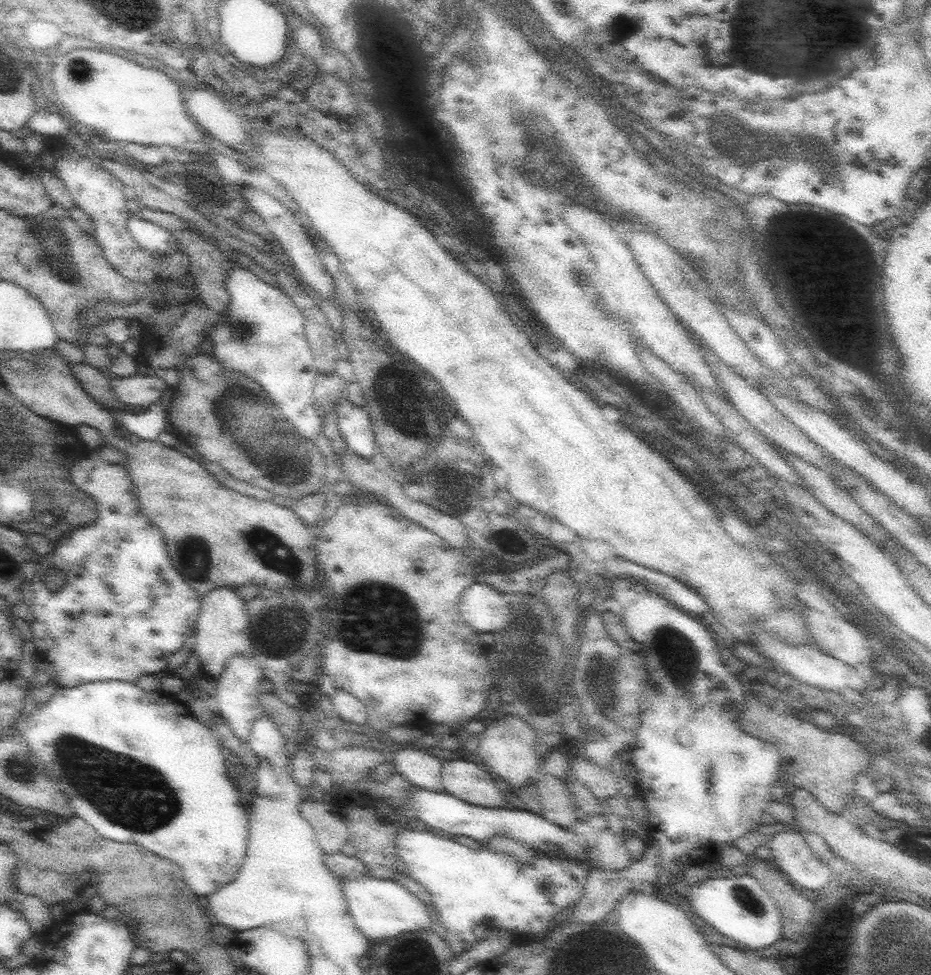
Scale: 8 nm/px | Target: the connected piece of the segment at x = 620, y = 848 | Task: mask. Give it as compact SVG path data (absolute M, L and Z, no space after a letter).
M605 828L599 838L593 844L593 862L599 862L599 866L603 866L603 870L623 870L633 862L633 856L627 852L625 848L625 836L629 836L631 830L625 828L623 834L615 834L609 832L609 828Z

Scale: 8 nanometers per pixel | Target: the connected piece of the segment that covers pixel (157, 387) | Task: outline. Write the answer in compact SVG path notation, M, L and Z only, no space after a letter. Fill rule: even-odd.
M135 374L111 380L111 388L123 406L143 410L161 400L161 394L167 390L167 384L161 378L155 378L155 374Z

